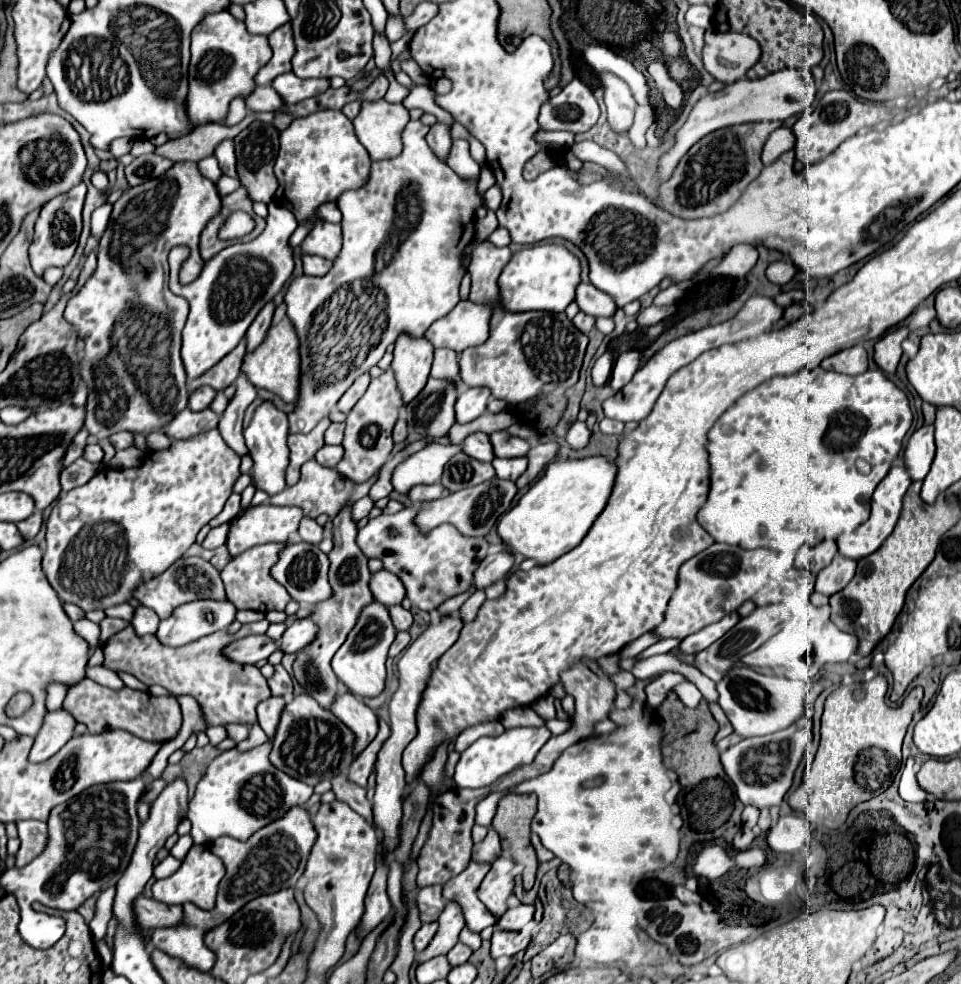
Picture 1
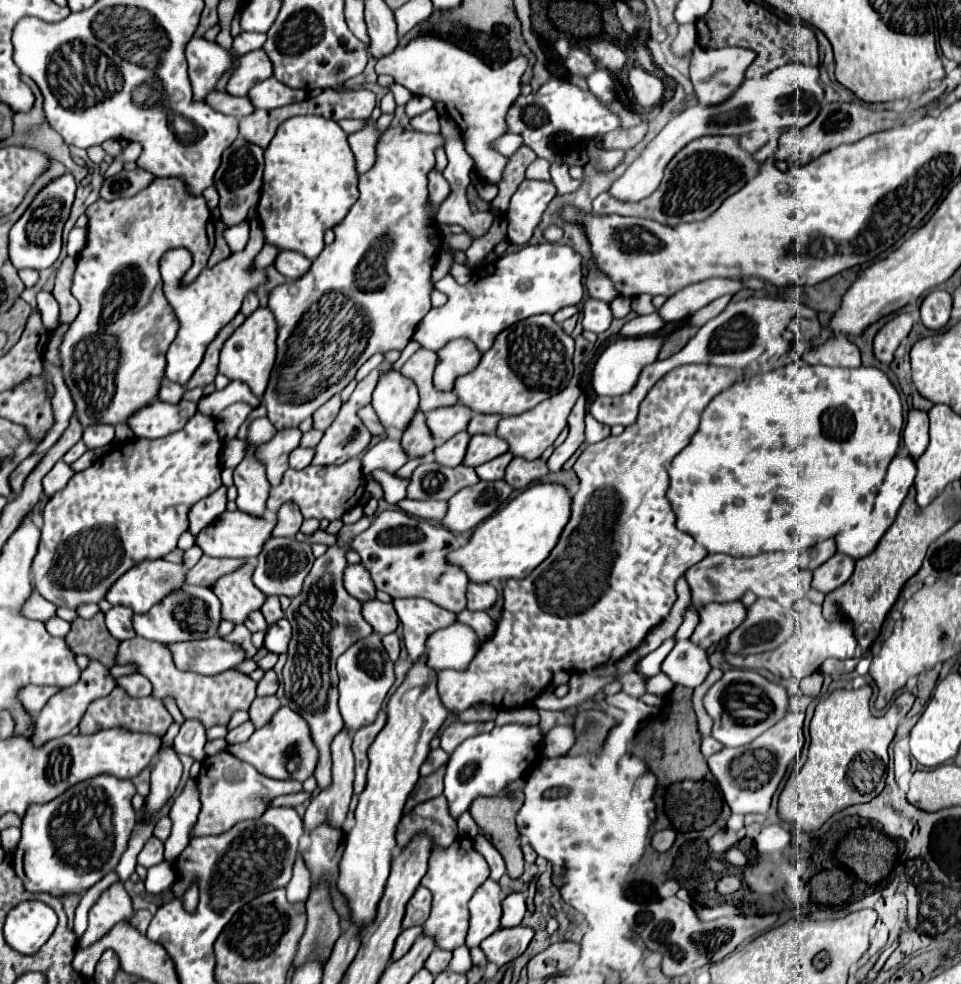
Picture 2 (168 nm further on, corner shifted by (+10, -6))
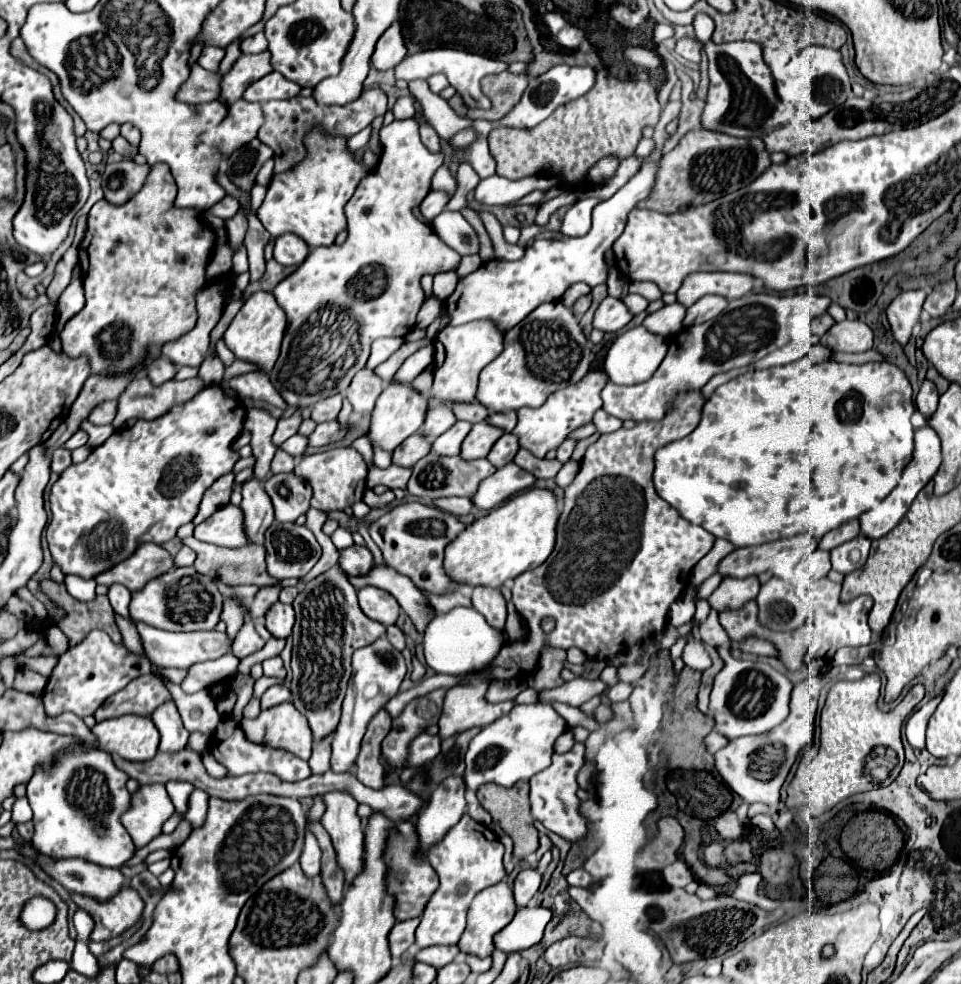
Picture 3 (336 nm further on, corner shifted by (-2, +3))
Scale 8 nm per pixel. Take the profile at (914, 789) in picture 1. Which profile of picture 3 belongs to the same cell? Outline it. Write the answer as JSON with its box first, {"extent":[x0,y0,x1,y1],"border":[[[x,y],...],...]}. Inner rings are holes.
{"extent":[905,697,941,749],"border":[[[935,697],[931,699],[929,703],[925,703],[919,711],[915,711],[907,723],[905,723],[905,733],[907,733],[907,741],[913,749],[925,749],[925,727],[927,727],[927,721],[929,717],[933,715],[935,707],[939,705],[941,697]]]}

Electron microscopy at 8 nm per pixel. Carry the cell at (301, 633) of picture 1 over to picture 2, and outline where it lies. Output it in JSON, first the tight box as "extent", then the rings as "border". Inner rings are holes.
{"extent":[263,618,291,654],"border":[[[281,618],[273,626],[267,626],[263,646],[273,654],[283,654],[287,650],[289,640],[291,640],[291,626],[285,618]]]}

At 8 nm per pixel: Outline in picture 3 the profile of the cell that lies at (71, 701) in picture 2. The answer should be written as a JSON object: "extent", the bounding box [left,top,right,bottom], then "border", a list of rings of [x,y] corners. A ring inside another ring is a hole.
{"extent":[43,631,151,715],"border":[[[93,631],[79,645],[69,647],[53,669],[47,687],[43,691],[45,713],[81,713],[93,715],[95,709],[113,693],[121,691],[131,679],[151,673],[151,663],[145,657],[137,657],[125,649],[125,645],[115,645],[107,633]]]}

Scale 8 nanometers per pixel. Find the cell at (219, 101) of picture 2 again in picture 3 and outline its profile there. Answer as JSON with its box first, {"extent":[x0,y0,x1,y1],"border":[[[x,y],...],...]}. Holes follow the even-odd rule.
{"extent":[179,61,221,103],"border":[[[197,61],[191,67],[189,81],[179,89],[179,99],[185,103],[209,103],[221,97],[221,73],[205,71]]]}

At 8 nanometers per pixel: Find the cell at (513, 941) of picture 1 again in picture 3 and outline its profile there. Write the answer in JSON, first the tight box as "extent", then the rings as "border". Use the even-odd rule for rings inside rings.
{"extent":[493,907,551,953],"border":[[[545,907],[519,909],[513,921],[493,937],[495,949],[501,949],[505,953],[515,953],[537,945],[549,921],[551,921],[551,911]]]}

